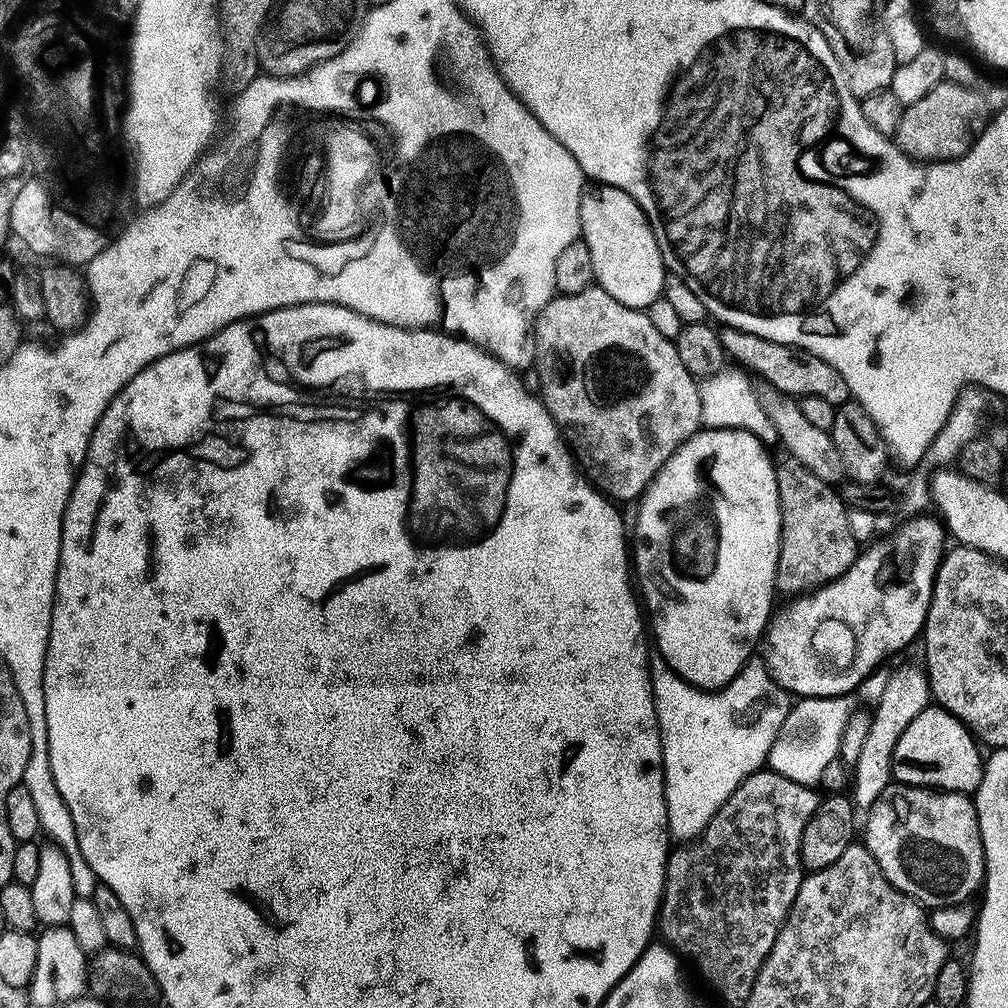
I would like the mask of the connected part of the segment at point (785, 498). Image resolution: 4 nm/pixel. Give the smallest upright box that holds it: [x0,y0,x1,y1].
[776,458,858,598]

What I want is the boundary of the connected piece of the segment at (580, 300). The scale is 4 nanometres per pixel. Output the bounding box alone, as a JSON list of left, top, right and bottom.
[534,286,702,501]

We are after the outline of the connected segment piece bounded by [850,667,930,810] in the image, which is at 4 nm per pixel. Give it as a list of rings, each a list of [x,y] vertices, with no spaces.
[[[919,667],[916,668],[900,668],[896,673],[893,671],[886,682],[886,690],[871,709],[870,732],[854,767],[856,781],[852,784],[852,792],[850,791],[850,799],[857,809],[866,810],[874,806],[881,792],[888,787],[892,775],[894,746],[902,736],[902,730],[906,730],[906,726],[910,726],[910,722],[914,722],[914,718],[918,718],[918,714],[929,707],[927,675]]]

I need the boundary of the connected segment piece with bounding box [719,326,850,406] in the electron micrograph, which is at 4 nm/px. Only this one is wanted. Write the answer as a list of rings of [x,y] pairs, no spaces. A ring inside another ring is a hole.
[[[727,326],[719,329],[720,341],[724,347],[725,353],[729,357],[732,356],[737,360],[737,365],[746,367],[758,372],[763,383],[770,388],[776,388],[786,395],[799,398],[801,396],[813,396],[814,398],[826,398],[826,402],[834,405],[841,405],[849,403],[850,393],[846,384],[846,378],[842,378],[842,374],[838,370],[834,370],[834,366],[830,366],[830,362],[826,362],[822,358],[818,358],[818,354],[807,352],[804,348],[795,348],[793,344],[779,344],[773,340],[767,340],[761,336],[755,336],[749,332],[744,332],[740,328],[729,328]]]

